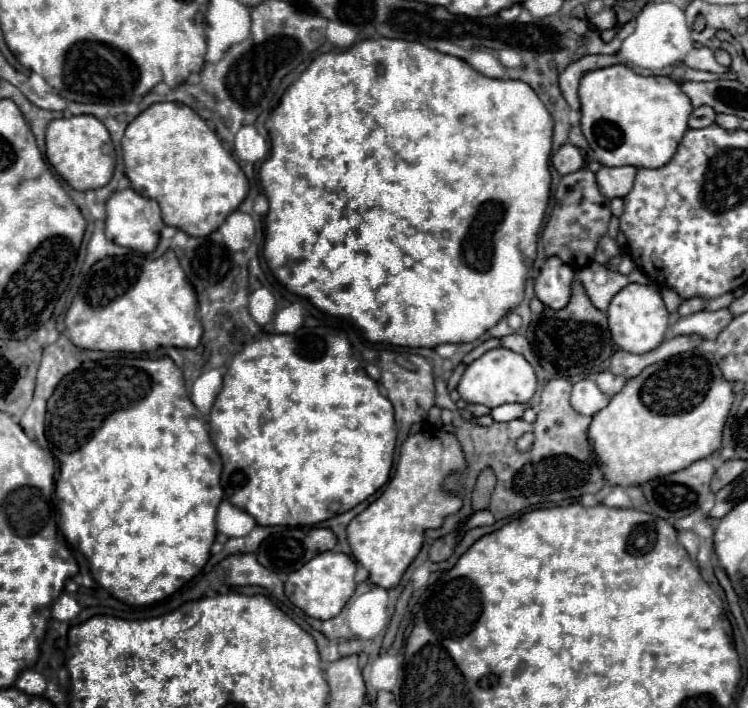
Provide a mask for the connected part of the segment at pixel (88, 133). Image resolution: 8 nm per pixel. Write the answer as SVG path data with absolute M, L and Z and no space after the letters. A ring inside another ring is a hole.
M70 116L52 120L46 130L46 158L54 170L80 192L106 186L114 174L114 144L106 126L94 116Z

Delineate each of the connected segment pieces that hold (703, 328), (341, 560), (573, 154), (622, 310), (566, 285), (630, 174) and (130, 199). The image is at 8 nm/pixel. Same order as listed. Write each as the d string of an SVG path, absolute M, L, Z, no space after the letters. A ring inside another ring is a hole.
M728 308L716 310L716 312L696 312L692 316L680 318L674 326L672 332L674 334L700 334L706 340L716 340L716 336L732 322L732 312Z
M342 552L316 554L316 558L312 558L300 570L296 570L288 576L284 594L288 596L288 600L294 606L298 606L308 616L318 618L318 620L330 620L340 614L344 604L354 594L354 590L356 590L354 574L356 574L356 562L350 556L346 556Z
M564 144L558 152L554 152L552 166L564 176L564 174L580 170L584 166L584 158L582 158L582 154L580 154L580 150L576 146Z
M628 284L624 290L620 290L610 306L608 306L608 328L612 332L612 340L628 352L644 354L648 350L654 350L666 336L670 314L662 302L662 296L658 290L644 286L644 284Z
M552 256L540 270L540 276L534 280L536 298L554 310L560 310L568 304L570 286L574 280L574 270L564 264L560 258Z
M602 166L596 172L596 180L600 186L600 192L606 198L624 198L628 194L628 190L632 190L632 182L636 176L636 168L634 166L620 166L620 168L608 168Z
M126 188L122 192L114 192L106 202L106 238L112 240L118 246L126 246L130 250L150 254L158 246L160 234L158 230L164 228L164 222L160 218L160 208L154 200L140 196L132 188Z

